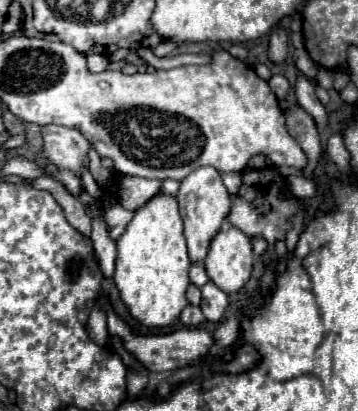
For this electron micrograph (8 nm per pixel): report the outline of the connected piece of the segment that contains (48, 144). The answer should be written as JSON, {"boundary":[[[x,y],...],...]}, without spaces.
{"boundary":[[[42,126],[44,148],[42,154],[50,166],[70,170],[82,178],[82,170],[88,168],[90,144],[80,130],[66,126]]]}

